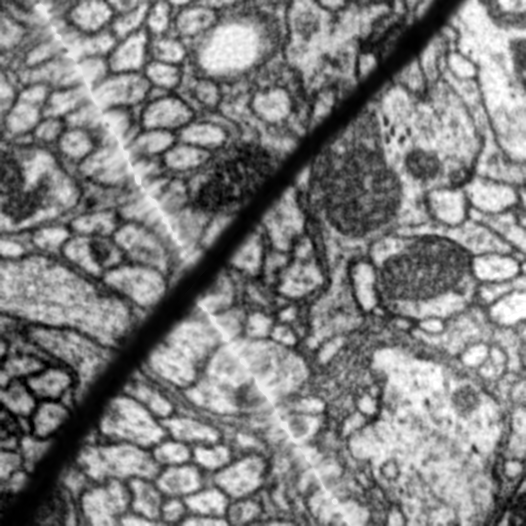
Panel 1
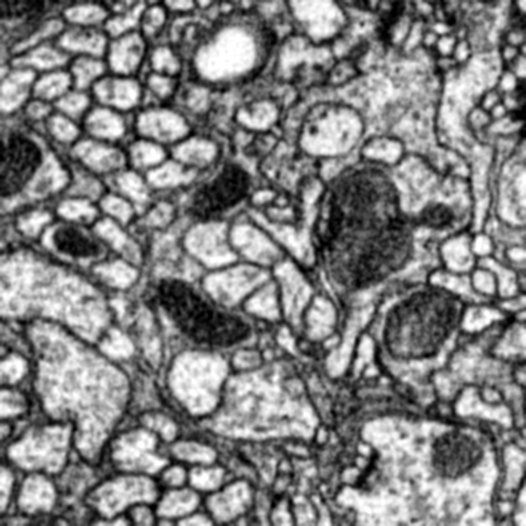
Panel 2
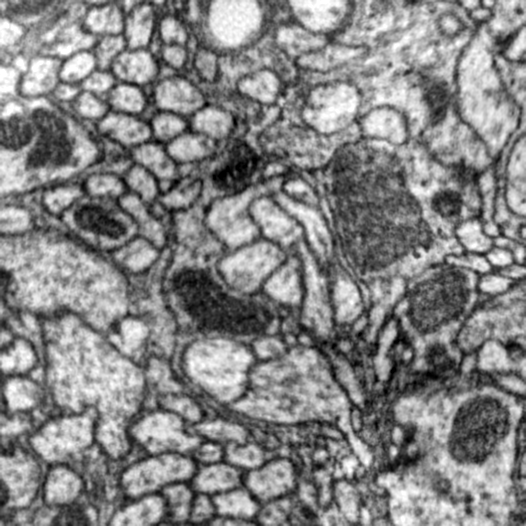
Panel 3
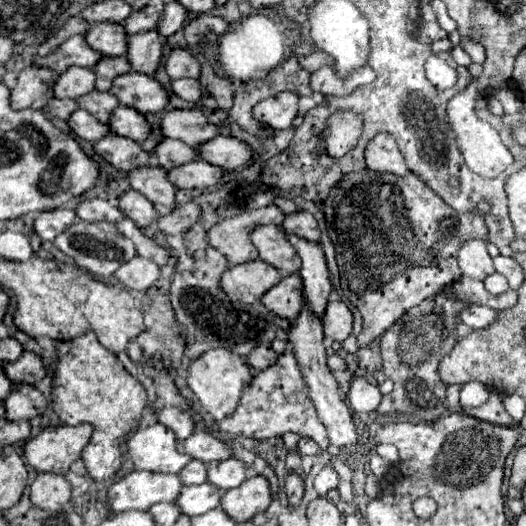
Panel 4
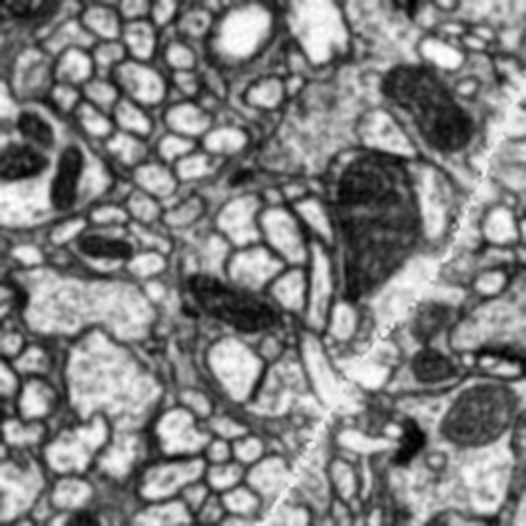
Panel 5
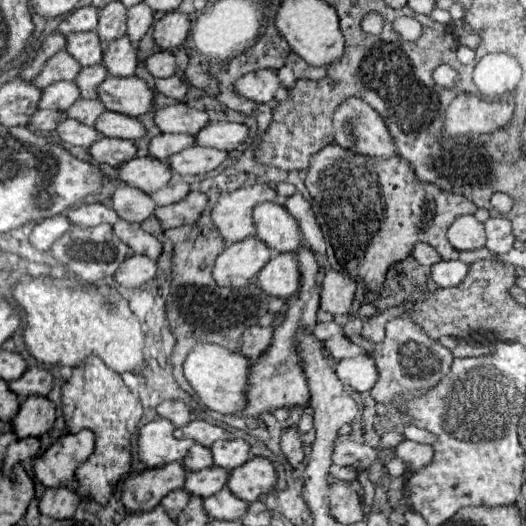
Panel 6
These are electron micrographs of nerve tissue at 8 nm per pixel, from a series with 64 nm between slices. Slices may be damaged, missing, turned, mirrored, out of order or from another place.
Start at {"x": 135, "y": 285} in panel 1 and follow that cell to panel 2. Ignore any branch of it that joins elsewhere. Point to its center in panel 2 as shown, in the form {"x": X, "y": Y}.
{"x": 114, "y": 274}

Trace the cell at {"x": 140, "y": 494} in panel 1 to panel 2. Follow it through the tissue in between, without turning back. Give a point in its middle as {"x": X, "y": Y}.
{"x": 143, "y": 518}

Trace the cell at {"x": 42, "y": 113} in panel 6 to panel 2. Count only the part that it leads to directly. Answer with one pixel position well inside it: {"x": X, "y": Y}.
{"x": 35, "y": 110}

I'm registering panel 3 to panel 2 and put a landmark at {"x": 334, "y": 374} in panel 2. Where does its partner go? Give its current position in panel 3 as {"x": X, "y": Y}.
{"x": 363, "y": 355}

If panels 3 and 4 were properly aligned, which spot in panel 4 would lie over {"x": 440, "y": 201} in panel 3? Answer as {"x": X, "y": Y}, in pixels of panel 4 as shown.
{"x": 440, "y": 218}

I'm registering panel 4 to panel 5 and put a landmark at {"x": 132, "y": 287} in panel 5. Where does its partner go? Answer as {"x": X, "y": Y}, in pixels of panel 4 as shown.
{"x": 129, "y": 299}

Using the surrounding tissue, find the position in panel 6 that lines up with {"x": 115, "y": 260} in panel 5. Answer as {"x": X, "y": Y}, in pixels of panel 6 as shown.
{"x": 100, "y": 267}

